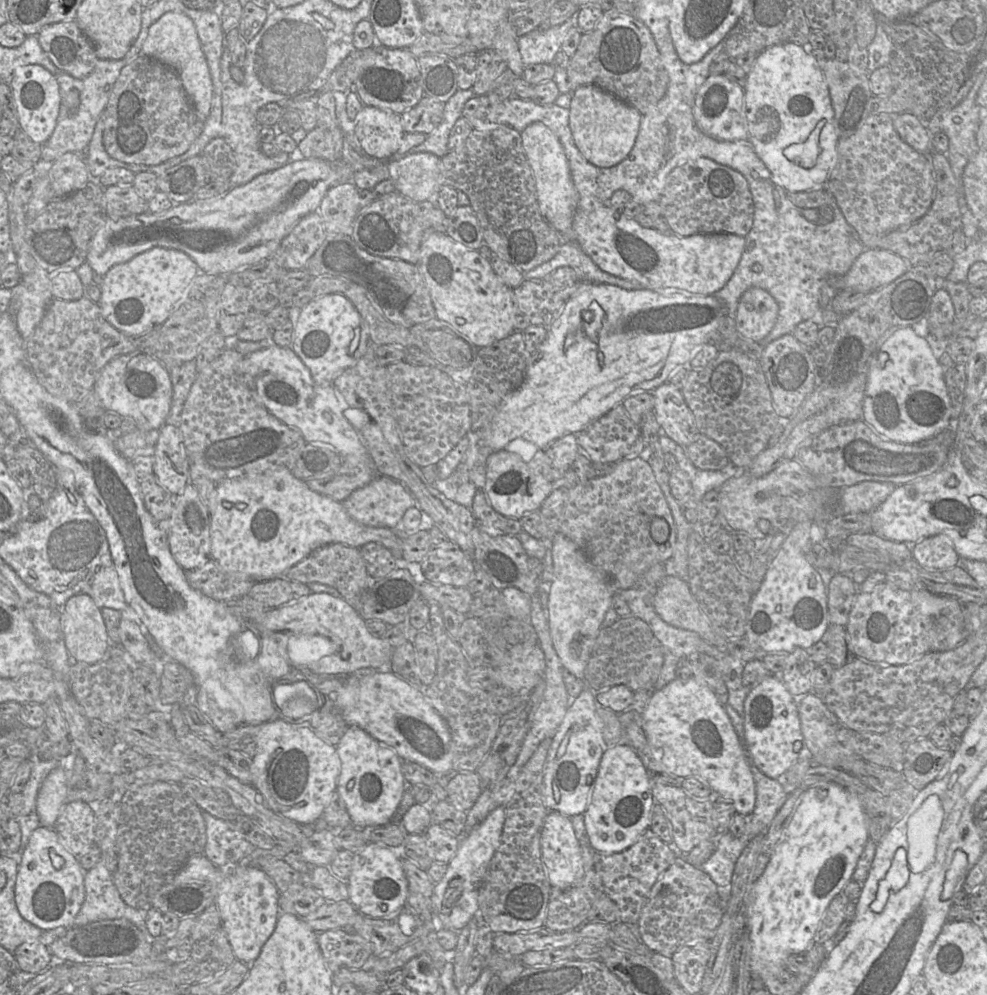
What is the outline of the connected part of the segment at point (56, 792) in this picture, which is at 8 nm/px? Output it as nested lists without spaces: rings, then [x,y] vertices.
[[[60,766],[44,779],[36,799],[36,811],[43,827],[53,828],[59,812],[67,802],[67,773]]]

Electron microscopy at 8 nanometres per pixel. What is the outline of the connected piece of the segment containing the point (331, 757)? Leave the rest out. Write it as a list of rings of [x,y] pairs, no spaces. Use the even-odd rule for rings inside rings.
[[[281,719],[260,725],[242,724],[223,734],[229,746],[250,735],[256,741],[252,757],[252,786],[273,812],[302,826],[317,823],[336,791],[340,760],[336,748],[321,740],[310,728]]]

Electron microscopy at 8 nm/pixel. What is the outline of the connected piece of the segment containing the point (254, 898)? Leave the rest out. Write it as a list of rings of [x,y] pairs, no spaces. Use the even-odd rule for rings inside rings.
[[[203,853],[189,858],[172,879],[174,884],[193,881],[213,886],[214,903],[236,959],[245,964],[252,964],[273,933],[281,912],[278,906],[280,892],[275,884],[259,867],[238,865],[233,872],[223,873]]]

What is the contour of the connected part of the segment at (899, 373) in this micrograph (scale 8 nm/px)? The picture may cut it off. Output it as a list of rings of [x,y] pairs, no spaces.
[[[908,326],[908,327],[899,327],[896,328],[890,336],[878,347],[875,353],[872,355],[868,371],[867,371],[867,383],[863,399],[863,408],[862,408],[862,418],[865,423],[867,423],[877,434],[880,436],[889,439],[894,442],[902,444],[916,444],[927,441],[945,430],[949,429],[951,426],[952,430],[954,429],[953,420],[951,418],[951,402],[944,380],[944,374],[942,367],[935,357],[933,348],[930,346],[925,337],[919,335],[919,330]]]

